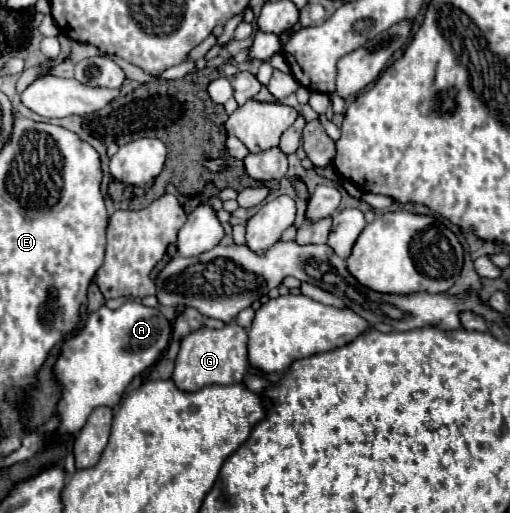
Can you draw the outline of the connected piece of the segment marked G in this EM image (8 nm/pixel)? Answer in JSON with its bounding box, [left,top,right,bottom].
[172,324,248,392]

